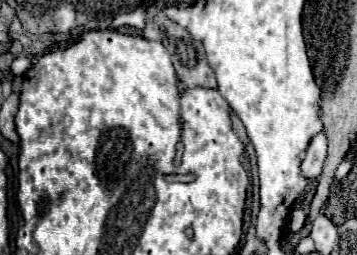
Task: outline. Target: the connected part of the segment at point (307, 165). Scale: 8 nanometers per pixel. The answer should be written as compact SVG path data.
M319 132L311 144L309 144L309 150L307 150L307 156L301 164L301 170L305 172L307 178L317 178L323 170L323 162L327 158L327 136L325 132Z

